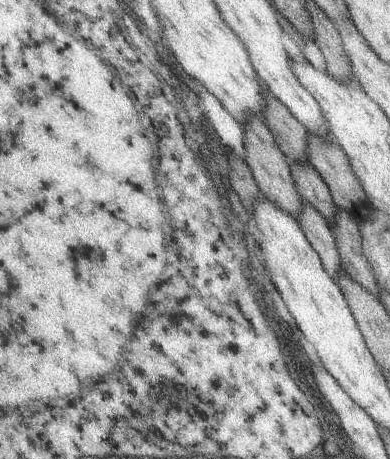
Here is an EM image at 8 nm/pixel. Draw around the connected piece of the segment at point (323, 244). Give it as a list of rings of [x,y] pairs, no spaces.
[[[303,203],[297,220],[302,227],[307,241],[319,254],[325,271],[335,280],[342,269],[340,255],[336,246],[336,239],[328,221],[321,215],[317,208]]]

